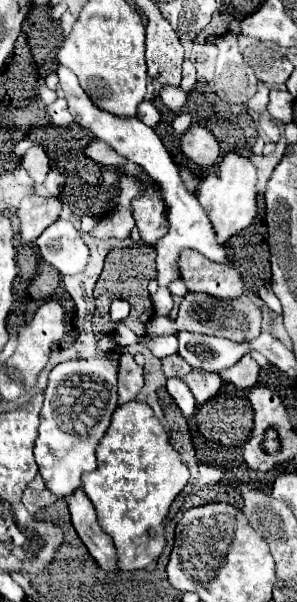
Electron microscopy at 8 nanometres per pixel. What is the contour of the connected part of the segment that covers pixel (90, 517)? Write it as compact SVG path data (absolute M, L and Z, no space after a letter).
M76 490L68 498L68 508L72 514L72 526L78 532L80 540L88 548L90 556L98 562L100 568L104 570L118 570L116 568L116 550L112 544L112 538L100 528L96 520L96 512L84 490Z

